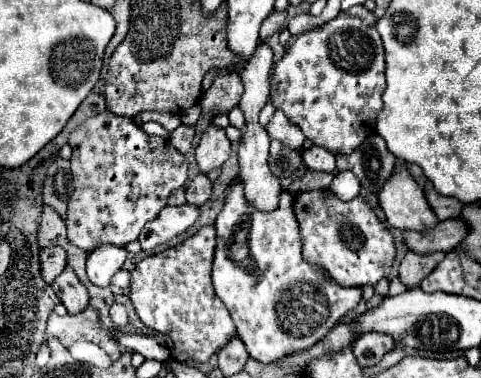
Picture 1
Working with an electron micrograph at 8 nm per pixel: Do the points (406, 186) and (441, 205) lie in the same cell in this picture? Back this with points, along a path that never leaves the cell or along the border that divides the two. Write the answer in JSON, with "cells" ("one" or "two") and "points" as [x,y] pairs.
{"cells":"two","points":[[424,190],[427,202],[430,204],[431,210],[436,214],[436,217],[438,217],[439,221]]}

